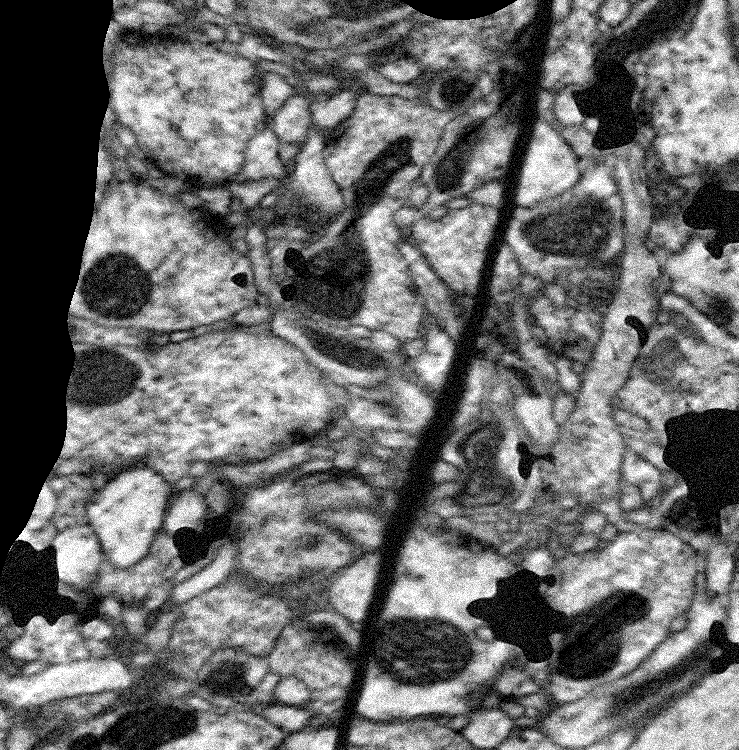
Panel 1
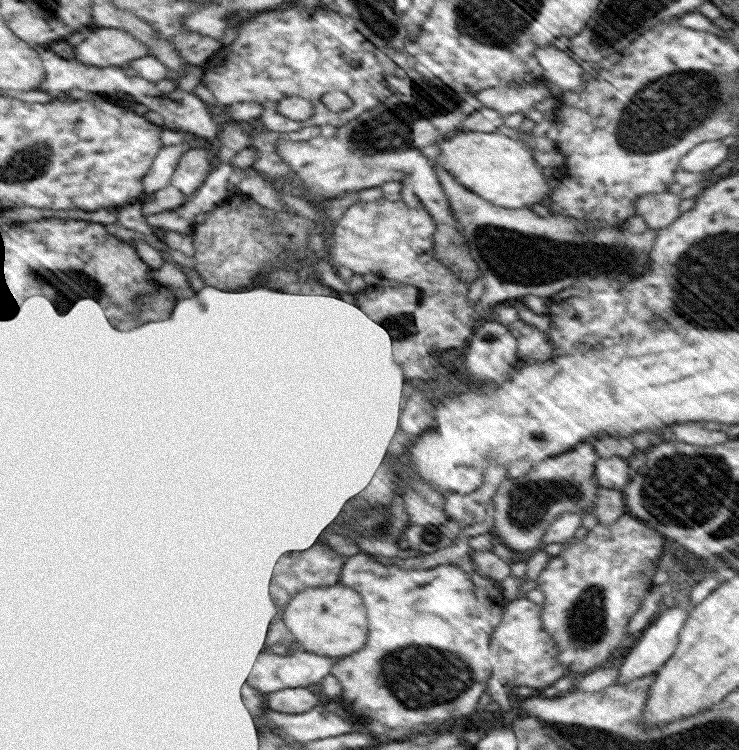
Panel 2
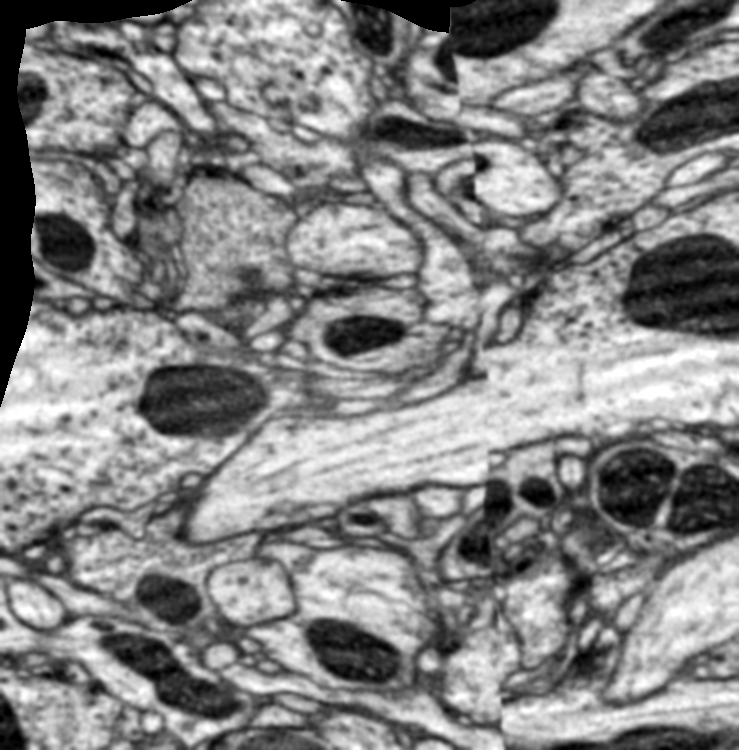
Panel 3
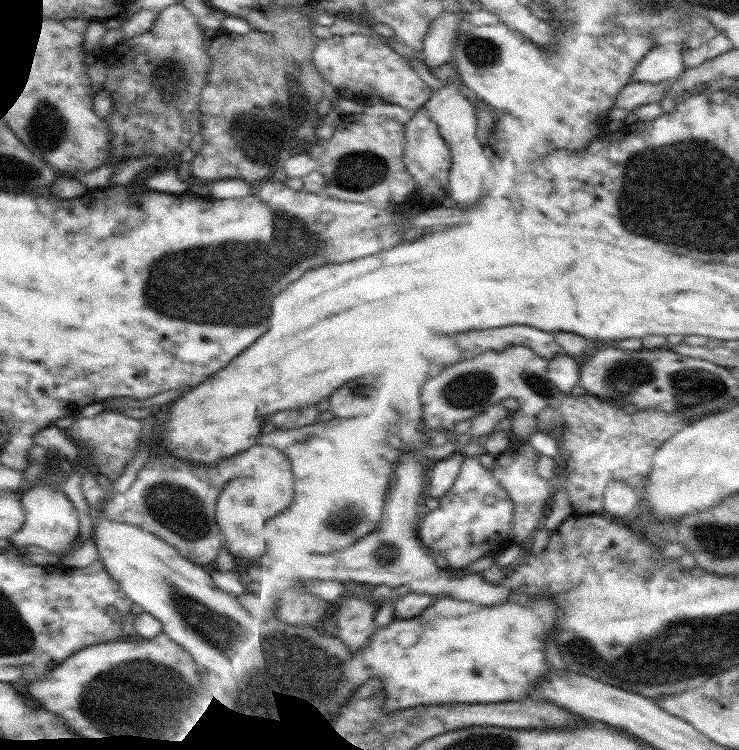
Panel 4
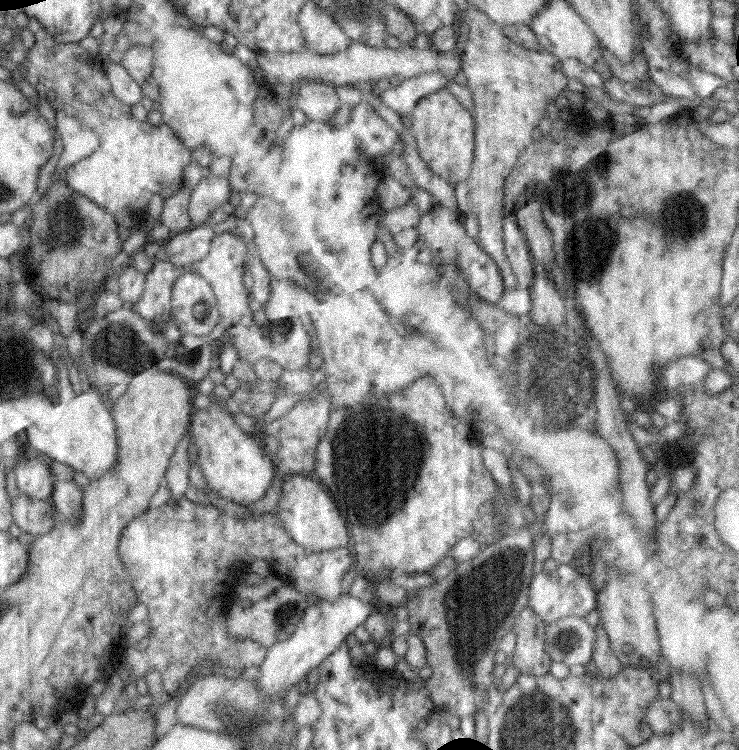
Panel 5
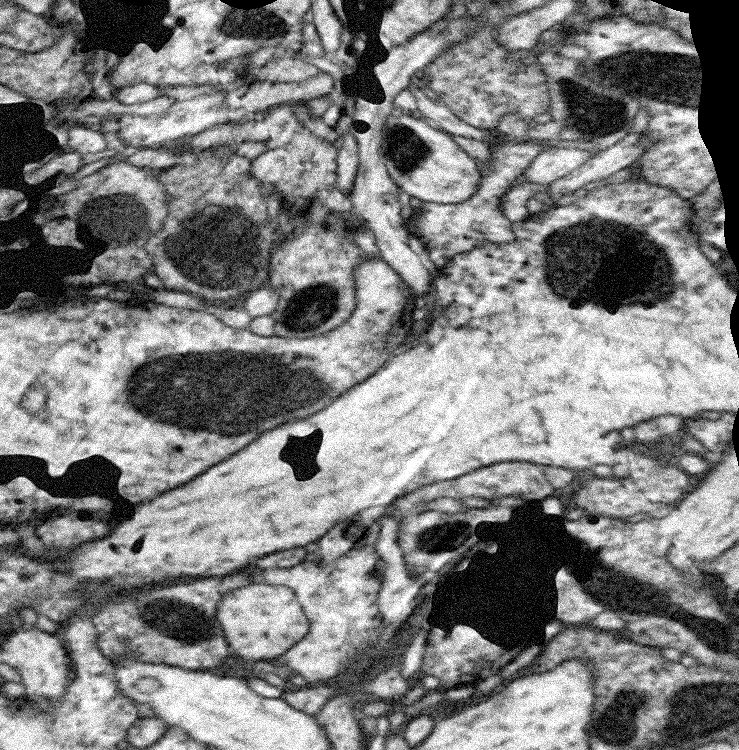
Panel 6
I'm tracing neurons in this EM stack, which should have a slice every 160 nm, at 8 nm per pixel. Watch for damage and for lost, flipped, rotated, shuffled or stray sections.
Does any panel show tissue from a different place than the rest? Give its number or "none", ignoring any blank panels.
5

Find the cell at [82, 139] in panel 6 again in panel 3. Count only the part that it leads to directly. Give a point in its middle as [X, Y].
[150, 119]

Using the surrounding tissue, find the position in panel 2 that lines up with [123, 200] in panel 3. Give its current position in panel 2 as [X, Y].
[138, 240]

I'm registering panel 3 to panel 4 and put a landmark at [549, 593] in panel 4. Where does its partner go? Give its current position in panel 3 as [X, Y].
[562, 713]

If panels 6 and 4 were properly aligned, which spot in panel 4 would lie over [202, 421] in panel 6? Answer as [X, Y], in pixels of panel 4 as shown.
[233, 312]

